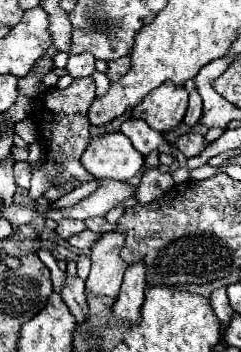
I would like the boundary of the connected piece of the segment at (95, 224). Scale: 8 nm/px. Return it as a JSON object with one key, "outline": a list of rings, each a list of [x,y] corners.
{"outline":[[[86,218],[86,220],[84,220],[84,224],[86,224],[86,228],[88,228],[88,230],[98,232],[98,234],[114,230],[114,226],[112,226],[106,218]]]}

